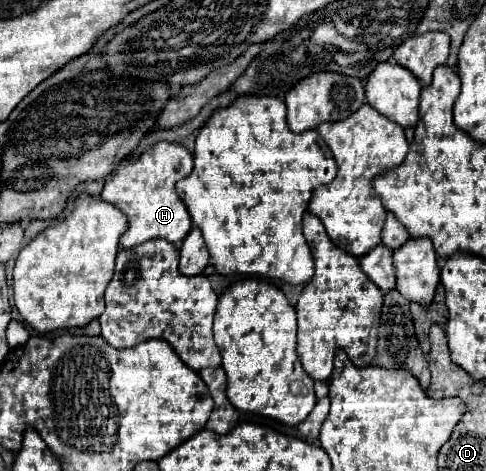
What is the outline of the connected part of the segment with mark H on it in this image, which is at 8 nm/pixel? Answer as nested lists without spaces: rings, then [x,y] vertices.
[[[159,141],[139,155],[139,159],[121,165],[107,181],[109,189],[115,189],[117,207],[127,215],[127,231],[123,233],[121,247],[131,249],[143,241],[161,237],[171,243],[179,243],[191,231],[191,215],[185,203],[175,193],[175,183],[191,173],[193,155],[179,143]]]

